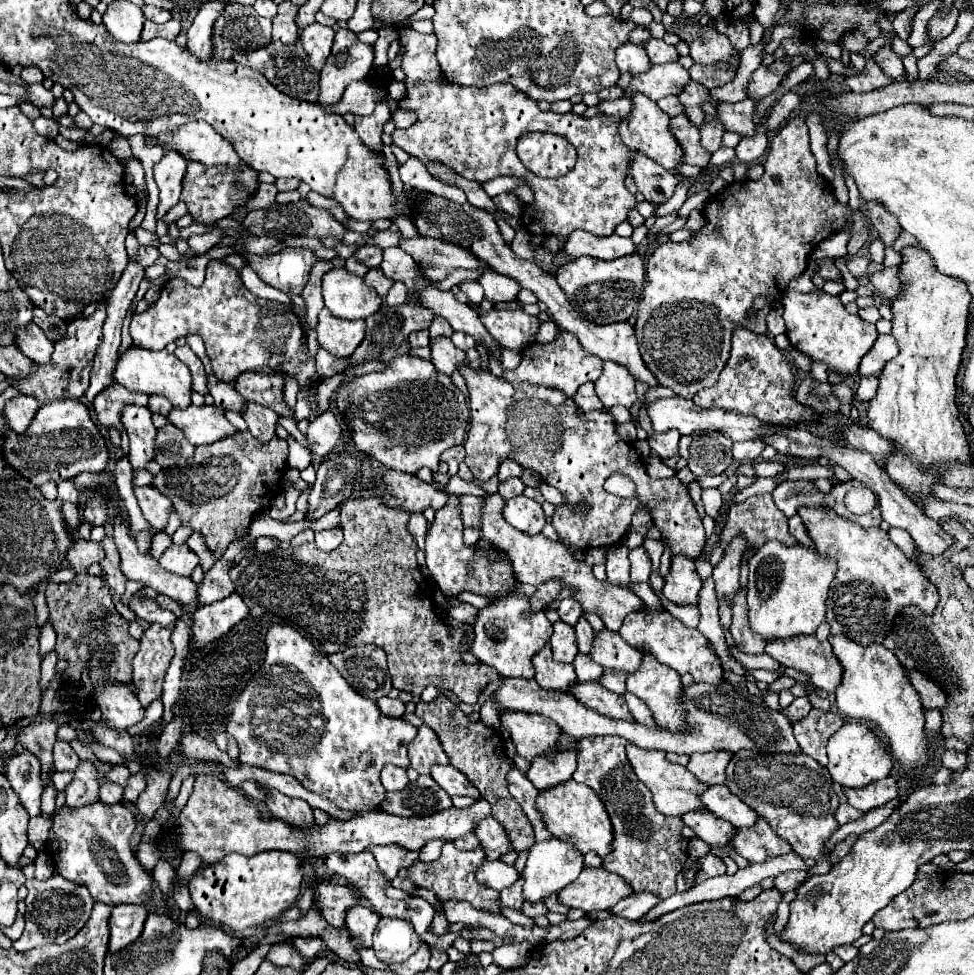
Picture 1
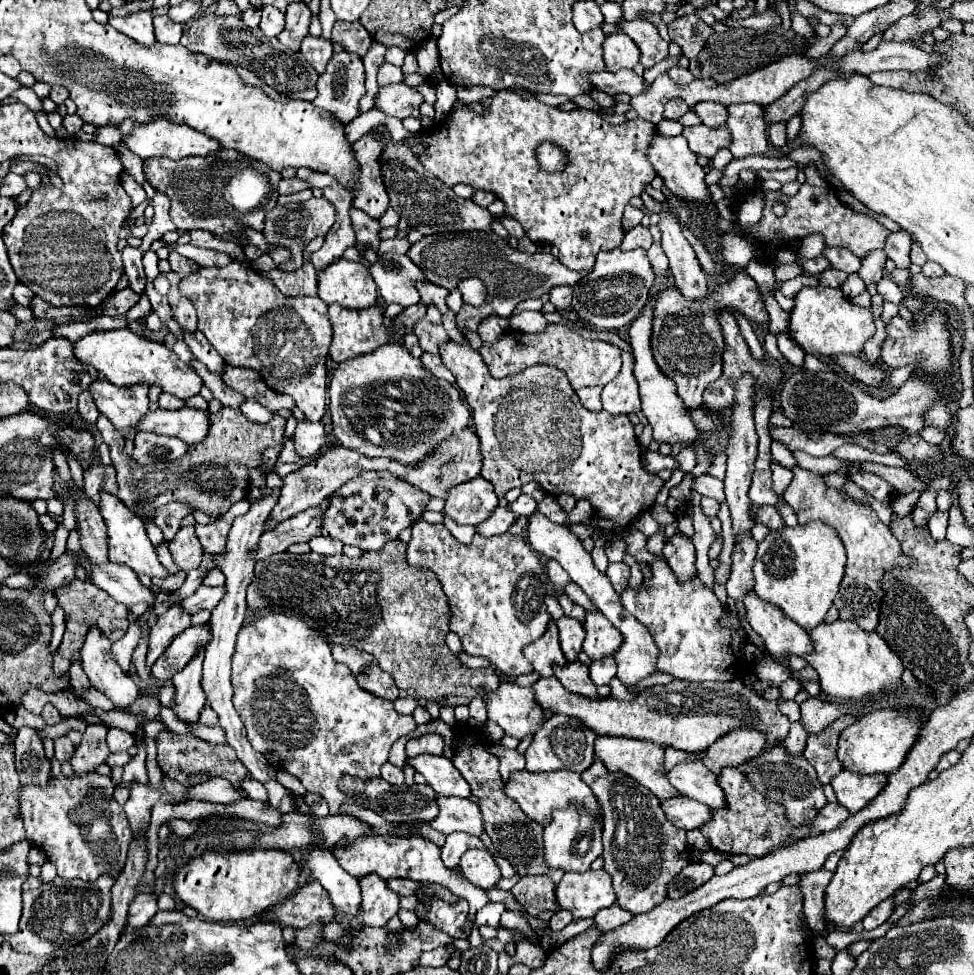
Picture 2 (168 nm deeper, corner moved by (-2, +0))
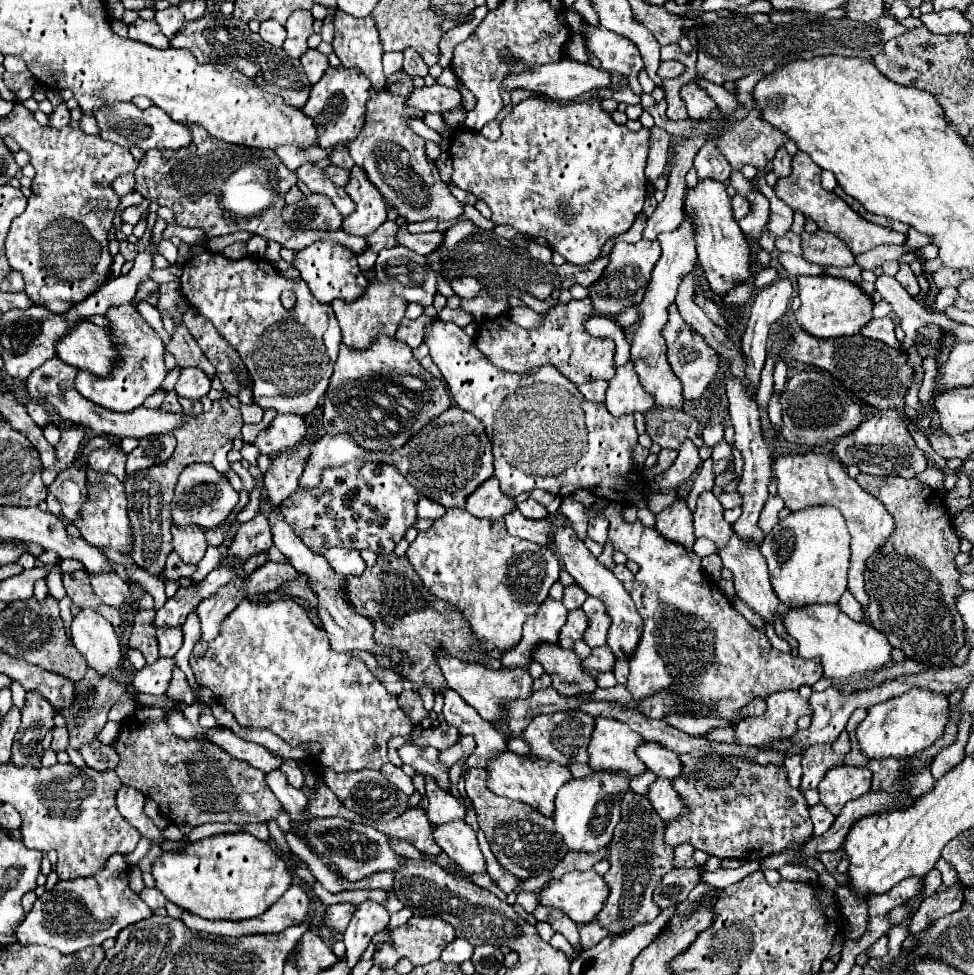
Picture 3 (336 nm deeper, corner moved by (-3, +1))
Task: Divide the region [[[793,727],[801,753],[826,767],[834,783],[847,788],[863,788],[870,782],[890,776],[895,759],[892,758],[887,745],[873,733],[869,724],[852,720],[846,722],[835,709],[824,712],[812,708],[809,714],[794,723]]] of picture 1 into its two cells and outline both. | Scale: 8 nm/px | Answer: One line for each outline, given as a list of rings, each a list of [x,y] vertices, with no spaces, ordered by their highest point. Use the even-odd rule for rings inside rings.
[[[812,708],[805,718],[793,725],[801,753],[807,754],[821,766],[827,767],[826,746],[829,738],[845,723],[844,717],[835,709],[824,712]]]
[[[849,720],[831,738],[826,746],[827,771],[833,782],[847,788],[863,788],[870,782],[889,777],[894,758],[886,744],[876,736],[869,724]]]

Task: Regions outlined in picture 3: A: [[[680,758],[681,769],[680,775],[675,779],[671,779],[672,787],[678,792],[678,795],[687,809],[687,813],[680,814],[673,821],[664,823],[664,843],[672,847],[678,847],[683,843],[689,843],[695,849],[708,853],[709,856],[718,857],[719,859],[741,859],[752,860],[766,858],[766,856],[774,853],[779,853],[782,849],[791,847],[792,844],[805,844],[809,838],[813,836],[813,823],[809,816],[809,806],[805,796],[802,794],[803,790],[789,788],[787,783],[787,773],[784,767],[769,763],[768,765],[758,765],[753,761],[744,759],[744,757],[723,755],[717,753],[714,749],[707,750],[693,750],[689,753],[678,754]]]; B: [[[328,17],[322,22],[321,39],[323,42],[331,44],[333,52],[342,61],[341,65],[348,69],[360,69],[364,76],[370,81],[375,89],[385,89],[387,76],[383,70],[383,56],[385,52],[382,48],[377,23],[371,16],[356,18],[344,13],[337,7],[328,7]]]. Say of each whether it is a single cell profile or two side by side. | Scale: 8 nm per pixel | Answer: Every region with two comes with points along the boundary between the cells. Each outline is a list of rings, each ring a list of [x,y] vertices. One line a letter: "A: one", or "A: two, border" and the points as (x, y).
A: one
B: two, border (336, 8), (333, 13), (333, 39), (331, 43)

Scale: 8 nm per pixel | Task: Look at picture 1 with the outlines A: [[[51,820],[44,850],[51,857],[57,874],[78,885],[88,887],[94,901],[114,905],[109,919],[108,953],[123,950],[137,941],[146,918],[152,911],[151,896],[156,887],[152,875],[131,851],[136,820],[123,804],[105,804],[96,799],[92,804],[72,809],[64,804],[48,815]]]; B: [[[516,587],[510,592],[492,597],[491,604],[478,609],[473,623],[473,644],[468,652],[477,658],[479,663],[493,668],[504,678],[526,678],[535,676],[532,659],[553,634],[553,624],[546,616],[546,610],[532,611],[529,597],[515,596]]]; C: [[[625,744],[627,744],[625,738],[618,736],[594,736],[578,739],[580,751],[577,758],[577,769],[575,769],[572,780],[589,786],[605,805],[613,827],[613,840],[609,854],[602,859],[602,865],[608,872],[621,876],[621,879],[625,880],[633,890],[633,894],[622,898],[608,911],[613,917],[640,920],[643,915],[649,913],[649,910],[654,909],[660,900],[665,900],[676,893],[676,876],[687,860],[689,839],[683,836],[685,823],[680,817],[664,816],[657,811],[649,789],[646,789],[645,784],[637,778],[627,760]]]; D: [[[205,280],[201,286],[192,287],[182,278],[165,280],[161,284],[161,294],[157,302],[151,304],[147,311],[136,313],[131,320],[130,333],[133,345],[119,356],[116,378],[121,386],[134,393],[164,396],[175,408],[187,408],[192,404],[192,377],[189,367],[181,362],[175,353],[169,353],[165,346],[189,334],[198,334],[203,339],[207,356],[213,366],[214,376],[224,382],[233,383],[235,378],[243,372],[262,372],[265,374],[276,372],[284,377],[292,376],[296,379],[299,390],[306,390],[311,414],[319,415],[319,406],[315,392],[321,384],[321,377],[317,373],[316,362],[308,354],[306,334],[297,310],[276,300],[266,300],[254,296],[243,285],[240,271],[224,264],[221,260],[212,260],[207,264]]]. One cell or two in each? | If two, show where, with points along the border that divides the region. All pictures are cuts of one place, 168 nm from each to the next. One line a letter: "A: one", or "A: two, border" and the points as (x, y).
A: two, border (114, 905), (125, 902), (148, 905)
B: one
C: two, border (633, 893), (648, 891), (654, 893), (660, 899)
D: two, border (133, 345), (149, 350), (163, 349)

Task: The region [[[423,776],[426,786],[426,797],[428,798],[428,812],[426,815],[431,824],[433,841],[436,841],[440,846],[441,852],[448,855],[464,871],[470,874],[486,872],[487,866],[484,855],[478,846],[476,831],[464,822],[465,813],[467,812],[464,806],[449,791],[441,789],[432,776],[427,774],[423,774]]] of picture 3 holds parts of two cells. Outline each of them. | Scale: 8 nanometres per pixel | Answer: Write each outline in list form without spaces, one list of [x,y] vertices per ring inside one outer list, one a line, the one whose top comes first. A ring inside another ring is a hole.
[[[423,774],[428,798],[428,812],[426,813],[431,826],[447,823],[448,821],[464,820],[467,812],[464,806],[454,798],[449,791],[441,789],[436,780]]]
[[[464,820],[448,821],[431,826],[433,841],[440,846],[441,852],[455,861],[470,874],[486,872],[486,863],[478,846],[476,831]]]

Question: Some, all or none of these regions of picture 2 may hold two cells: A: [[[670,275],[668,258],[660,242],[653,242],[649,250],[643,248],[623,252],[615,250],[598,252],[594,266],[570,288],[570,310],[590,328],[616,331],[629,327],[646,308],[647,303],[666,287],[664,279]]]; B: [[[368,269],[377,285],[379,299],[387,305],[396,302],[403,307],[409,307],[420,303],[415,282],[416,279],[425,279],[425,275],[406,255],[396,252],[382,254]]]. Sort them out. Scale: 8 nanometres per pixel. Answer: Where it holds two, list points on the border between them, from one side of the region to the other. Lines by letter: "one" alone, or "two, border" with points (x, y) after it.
A: two, border (646, 250), (648, 262), (654, 274), (654, 281), (649, 290), (649, 299), (651, 301)
B: one

